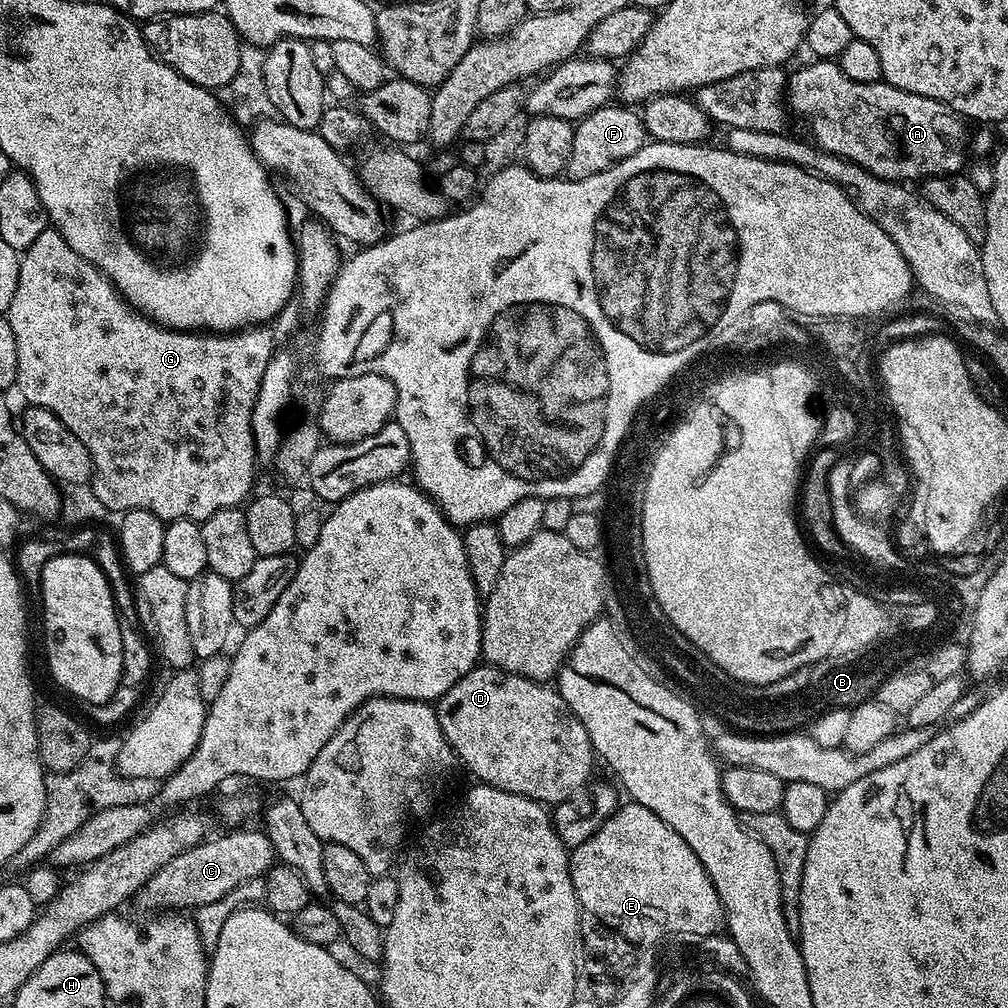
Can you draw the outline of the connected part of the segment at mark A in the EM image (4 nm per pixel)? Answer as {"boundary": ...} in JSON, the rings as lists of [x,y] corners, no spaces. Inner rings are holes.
{"boundary":[[[816,58],[811,62],[787,77],[786,100],[791,111],[804,119],[813,144],[870,170],[870,174],[883,180],[923,182],[929,176],[954,176],[965,171],[964,159],[970,156],[970,128],[953,108],[883,82],[854,82],[842,74],[839,63],[832,58]]]}

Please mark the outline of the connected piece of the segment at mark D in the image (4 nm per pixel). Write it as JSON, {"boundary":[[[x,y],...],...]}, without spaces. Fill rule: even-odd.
{"boundary":[[[477,666],[468,671],[461,680],[454,682],[454,686],[450,686],[450,690],[446,690],[446,694],[440,697],[435,705],[435,709],[438,724],[442,726],[442,732],[446,734],[446,742],[452,748],[455,759],[459,763],[461,760],[476,775],[475,779],[479,783],[489,784],[498,790],[506,790],[510,794],[525,796],[545,806],[555,806],[562,803],[566,798],[585,791],[586,785],[593,779],[592,760],[594,761],[594,753],[592,751],[592,743],[590,742],[590,734],[586,734],[586,726],[582,726],[582,722],[572,713],[570,706],[561,698],[559,691],[555,687],[548,687],[552,686],[538,680],[531,680],[525,676],[510,674],[501,668]]]}

